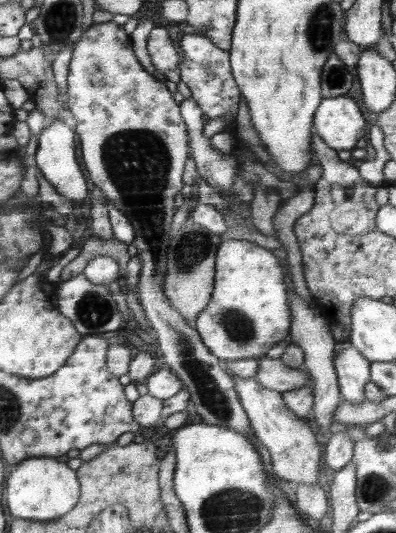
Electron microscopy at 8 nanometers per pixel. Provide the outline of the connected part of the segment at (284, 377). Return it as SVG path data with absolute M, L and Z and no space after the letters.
M264 357L264 360L258 360L258 372L256 372L254 379L259 381L264 388L279 393L304 386L313 386L311 375L306 370L290 368L280 358Z

